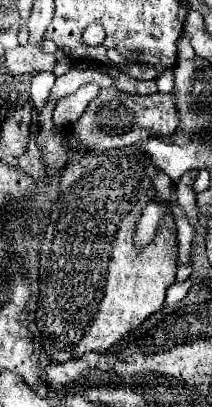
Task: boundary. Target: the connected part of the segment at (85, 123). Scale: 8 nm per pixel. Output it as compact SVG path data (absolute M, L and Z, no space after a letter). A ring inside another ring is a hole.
M109 87L109 89L101 89L99 95L89 103L85 113L71 125L71 130L74 130L68 144L89 151L117 149L117 147L135 145L149 137L173 135L177 125L179 125L177 109L173 105L171 95L163 95L163 93L131 95L131 93L121 93L117 87Z

